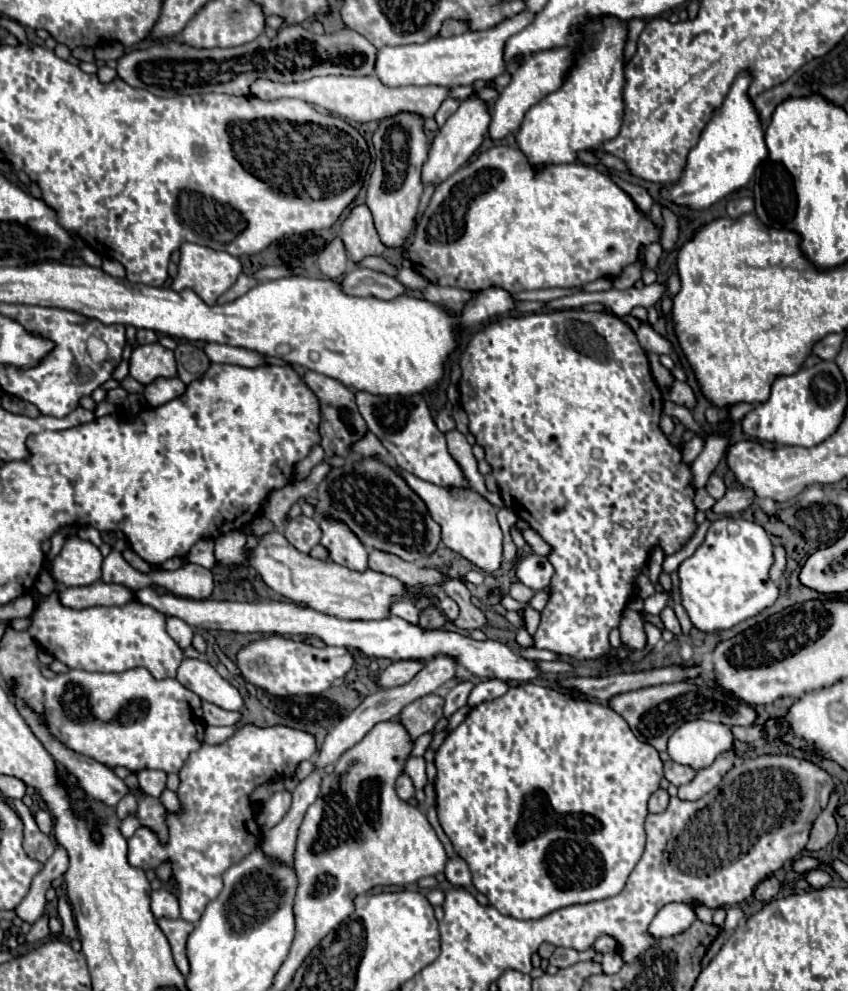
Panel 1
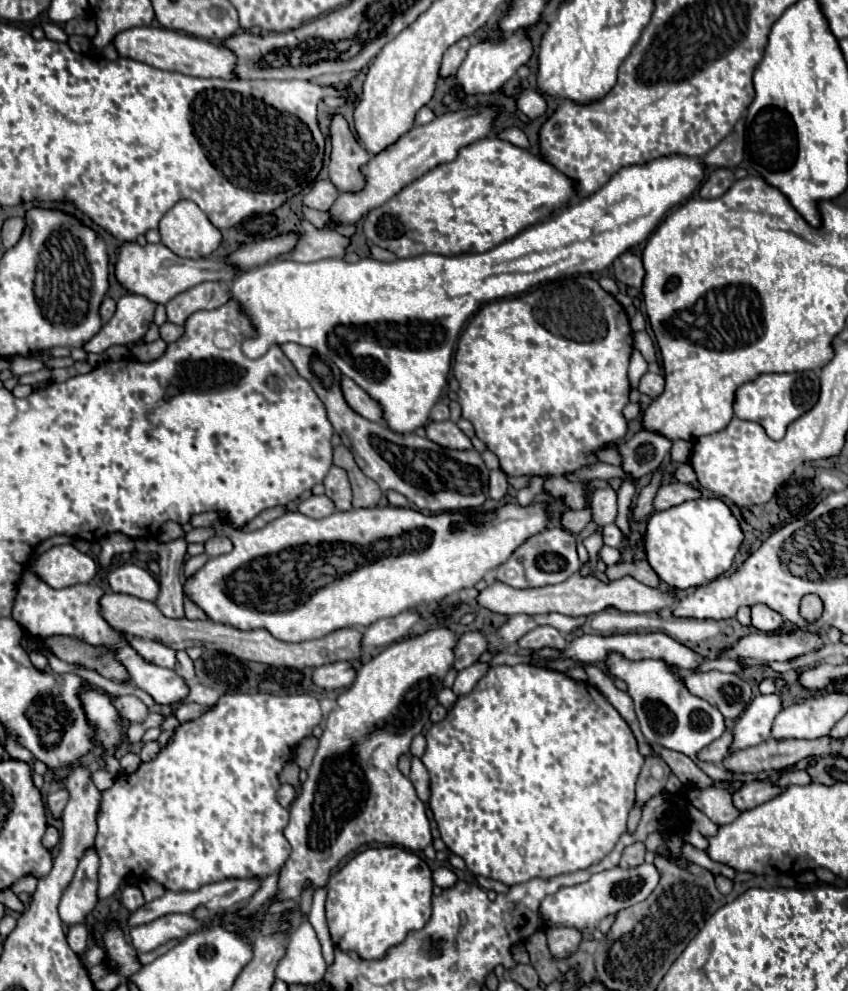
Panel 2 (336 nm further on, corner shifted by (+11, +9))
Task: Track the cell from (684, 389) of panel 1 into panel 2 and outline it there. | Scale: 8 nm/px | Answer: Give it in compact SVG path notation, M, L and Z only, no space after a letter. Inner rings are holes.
M645 373L641 383L639 383L639 391L649 395L651 399L657 399L665 389L665 379L663 375L655 375L655 373Z

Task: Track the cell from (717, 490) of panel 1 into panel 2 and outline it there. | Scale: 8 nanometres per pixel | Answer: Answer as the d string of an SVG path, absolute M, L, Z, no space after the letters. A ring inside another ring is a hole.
M689 463L679 465L679 467L677 467L677 471L675 471L673 475L675 475L675 479L677 479L677 481L681 481L681 483L697 485L697 475L695 475L695 471L693 471L693 467L691 467Z

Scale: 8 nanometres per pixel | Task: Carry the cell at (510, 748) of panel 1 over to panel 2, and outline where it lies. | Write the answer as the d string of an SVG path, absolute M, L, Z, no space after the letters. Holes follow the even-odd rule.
M531 665L491 667L471 693L461 695L455 701L455 705L449 709L443 721L433 723L433 727L425 733L425 737L427 737L427 749L421 761L431 777L429 807L435 815L437 829L447 849L459 855L465 861L467 869L475 875L483 875L513 887L517 883L525 883L535 877L551 879L557 875L575 873L579 869L587 869L599 863L615 847L619 837L627 831L627 813L635 801L635 781L645 763L645 757L639 753L635 735L627 725L627 721L595 687L589 687L587 683L577 683L561 671L539 669Z

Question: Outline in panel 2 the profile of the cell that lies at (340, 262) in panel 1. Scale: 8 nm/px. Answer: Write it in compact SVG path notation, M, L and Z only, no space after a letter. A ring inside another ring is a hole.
M315 181L311 191L305 195L303 205L327 213L333 207L333 203L337 201L337 197L339 197L339 191L335 191L331 181Z

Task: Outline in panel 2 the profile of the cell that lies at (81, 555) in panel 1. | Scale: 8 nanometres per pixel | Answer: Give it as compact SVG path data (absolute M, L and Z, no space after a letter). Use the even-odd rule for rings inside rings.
M55 545L33 565L33 571L53 589L91 583L97 575L97 563L73 545Z

